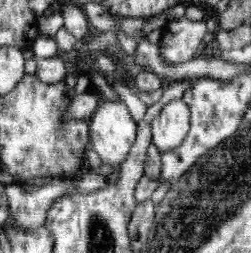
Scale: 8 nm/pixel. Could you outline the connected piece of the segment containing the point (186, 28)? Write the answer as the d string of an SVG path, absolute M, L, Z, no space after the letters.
M182 16L177 21L169 21L162 29L159 54L163 64L175 66L196 59L203 49L203 37L207 31L206 20L190 21Z

